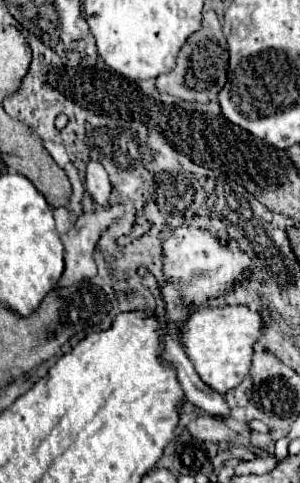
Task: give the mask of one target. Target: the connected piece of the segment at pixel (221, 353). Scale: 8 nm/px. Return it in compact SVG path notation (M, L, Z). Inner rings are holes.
M222 305L222 307L200 307L182 325L182 345L186 355L194 363L194 369L218 393L228 393L238 387L250 371L252 347L264 331L264 319L258 311L246 305Z

